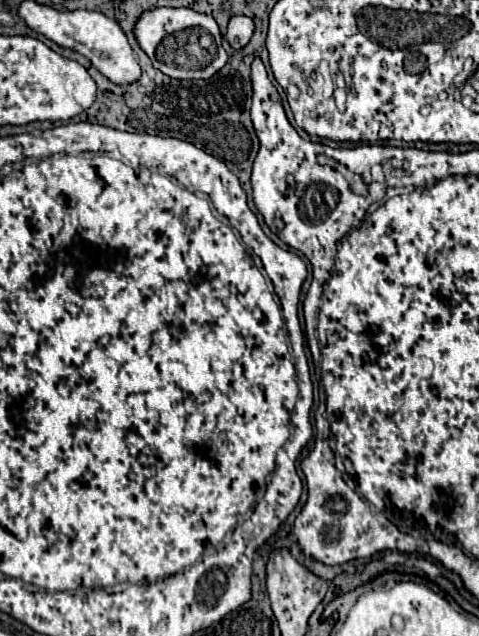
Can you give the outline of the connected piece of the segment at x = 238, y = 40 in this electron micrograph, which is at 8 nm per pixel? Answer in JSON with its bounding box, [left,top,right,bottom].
[226,16,254,50]

